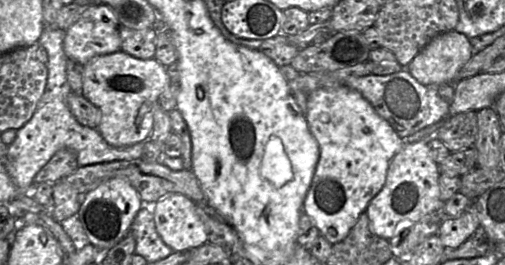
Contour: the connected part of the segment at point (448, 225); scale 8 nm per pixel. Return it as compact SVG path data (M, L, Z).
M470 207L457 218L445 217L437 235L444 247L457 248L481 226L477 214Z

